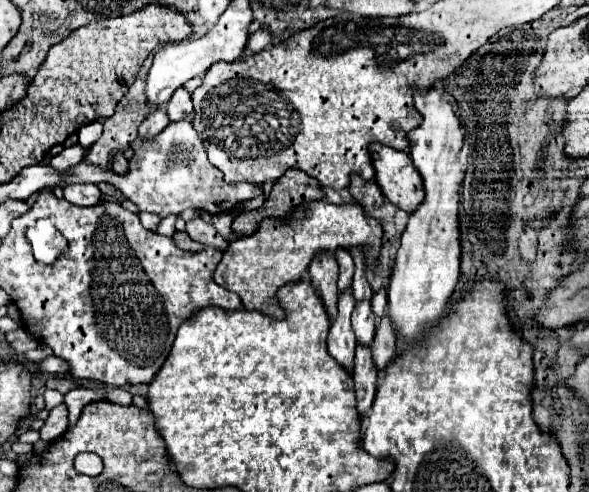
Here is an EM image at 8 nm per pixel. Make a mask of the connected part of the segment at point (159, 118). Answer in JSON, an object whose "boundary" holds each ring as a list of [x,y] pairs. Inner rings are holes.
{"boundary":[[[156,108],[152,110],[146,120],[140,124],[138,128],[138,136],[140,138],[152,138],[154,134],[158,134],[162,128],[166,128],[170,124],[170,118],[166,114],[166,108]]]}

